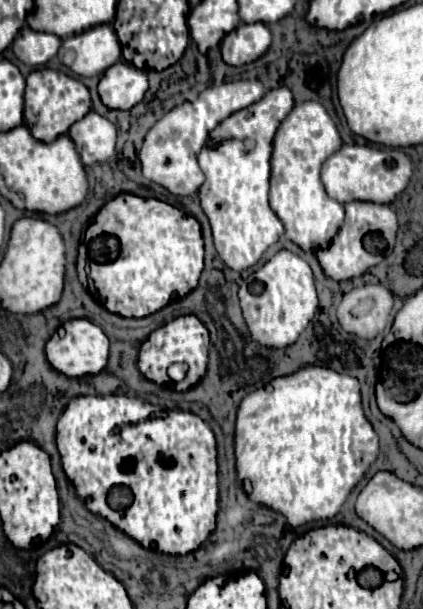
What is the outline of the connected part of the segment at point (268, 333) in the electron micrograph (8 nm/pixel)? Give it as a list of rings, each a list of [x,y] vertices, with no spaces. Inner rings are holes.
[[[280,250],[270,262],[252,274],[250,286],[240,286],[240,306],[252,338],[268,348],[286,348],[298,340],[318,310],[314,276],[296,254]]]

